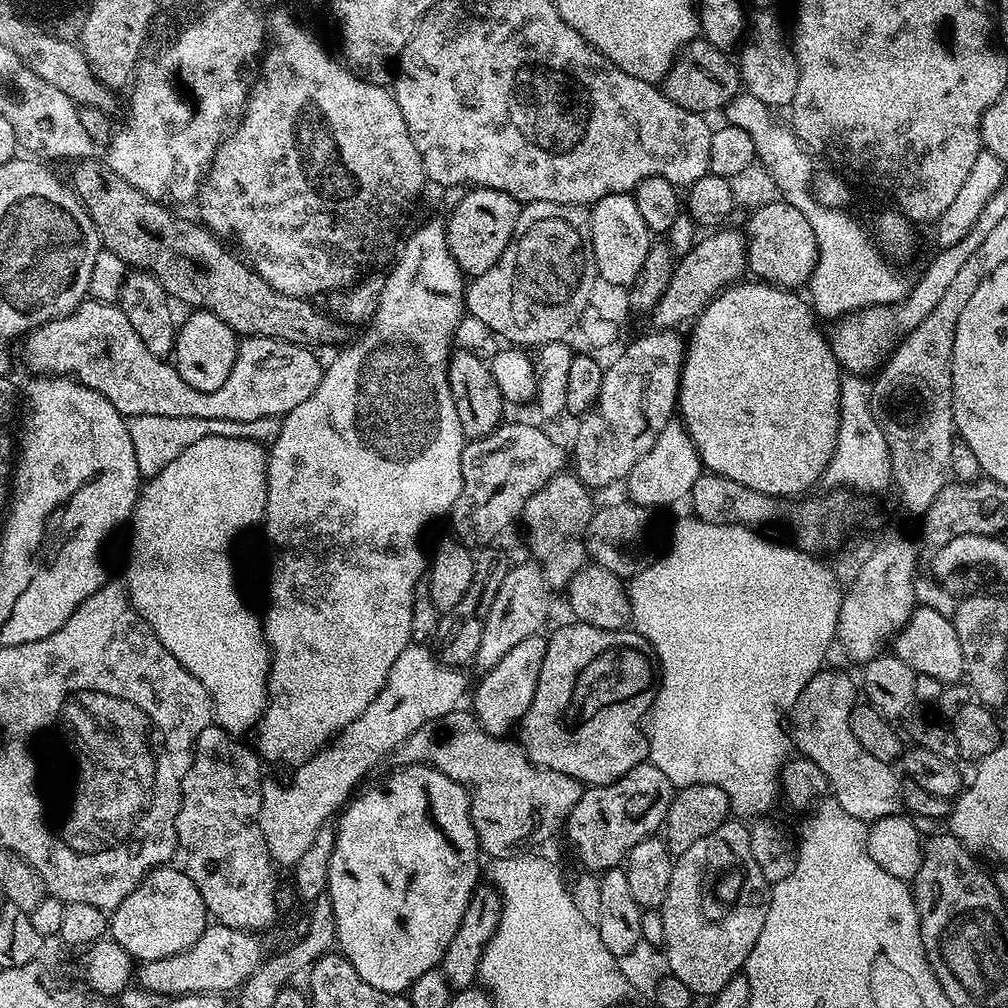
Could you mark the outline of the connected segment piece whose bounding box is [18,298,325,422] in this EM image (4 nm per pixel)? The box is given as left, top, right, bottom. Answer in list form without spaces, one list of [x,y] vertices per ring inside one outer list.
[[[85,299],[84,303],[68,316],[38,326],[23,337],[18,344],[18,360],[25,364],[37,377],[67,376],[86,385],[90,390],[102,394],[118,410],[121,416],[165,416],[166,418],[206,418],[207,420],[233,420],[234,422],[254,422],[258,418],[274,416],[283,418],[294,406],[302,406],[324,376],[325,365],[315,351],[302,344],[291,344],[285,340],[250,336],[239,341],[234,358],[234,370],[230,378],[218,386],[218,390],[199,392],[178,374],[178,370],[167,359],[150,354],[146,342],[134,334],[130,318],[122,314],[119,306],[112,302]]]

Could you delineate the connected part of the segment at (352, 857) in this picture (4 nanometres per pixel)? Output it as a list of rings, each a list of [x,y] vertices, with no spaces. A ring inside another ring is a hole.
[[[425,764],[397,767],[393,772],[393,776],[381,788],[372,788],[369,792],[361,791],[355,798],[349,799],[346,807],[339,813],[340,824],[335,825],[336,841],[334,842],[334,854],[330,858],[327,894],[330,902],[333,903],[332,915],[336,919],[336,938],[339,951],[348,957],[354,970],[358,970],[360,977],[366,982],[370,982],[370,986],[383,992],[404,994],[409,991],[416,979],[421,979],[422,974],[435,969],[441,963],[444,951],[450,945],[450,940],[454,938],[455,931],[458,930],[459,924],[462,922],[462,916],[471,902],[473,892],[481,883],[480,860],[482,861],[482,853],[472,825],[467,795],[458,782],[452,781],[446,774]]]

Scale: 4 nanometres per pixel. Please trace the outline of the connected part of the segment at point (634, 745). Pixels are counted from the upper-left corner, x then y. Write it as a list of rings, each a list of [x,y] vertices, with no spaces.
[[[571,623],[547,637],[542,674],[538,674],[534,698],[519,722],[518,743],[539,768],[561,772],[585,786],[613,784],[620,776],[627,774],[629,765],[615,764],[612,760],[636,762],[648,754],[647,743],[641,740],[641,725],[639,728],[636,723],[647,717],[656,697],[660,679],[656,653],[652,651],[652,645],[635,630],[611,632],[589,624]]]

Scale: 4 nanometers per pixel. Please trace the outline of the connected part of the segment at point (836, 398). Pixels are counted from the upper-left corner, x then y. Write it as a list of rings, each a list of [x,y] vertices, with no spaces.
[[[737,282],[733,286],[725,289],[721,294],[715,296],[713,300],[705,306],[703,312],[698,316],[691,325],[692,337],[689,335],[686,340],[686,351],[684,354],[684,363],[680,365],[680,386],[678,389],[678,416],[682,421],[684,428],[690,434],[690,438],[696,447],[696,453],[700,456],[700,463],[709,473],[716,473],[719,476],[724,476],[726,479],[732,479],[734,482],[741,483],[742,486],[748,487],[750,490],[761,492],[766,496],[775,496],[777,498],[796,498],[811,486],[815,480],[819,481],[824,475],[824,467],[830,462],[830,458],[834,454],[834,446],[838,438],[838,422],[840,421],[840,382],[842,379],[842,369],[835,356],[832,354],[832,348],[829,344],[829,337],[820,333],[818,317],[807,303],[804,304],[799,300],[795,291],[786,288],[775,288],[772,284],[763,282],[751,282],[752,284],[744,284],[745,282]]]

